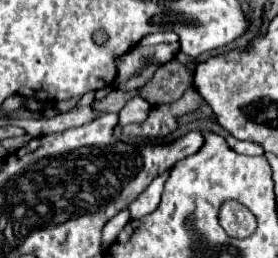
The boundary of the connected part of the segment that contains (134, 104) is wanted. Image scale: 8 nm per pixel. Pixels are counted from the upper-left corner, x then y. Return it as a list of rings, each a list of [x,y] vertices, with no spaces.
[[[135,96],[131,98],[123,110],[119,112],[119,126],[127,126],[127,124],[137,124],[137,122],[145,122],[147,118],[147,112],[149,112],[149,102],[143,100],[141,96]]]

